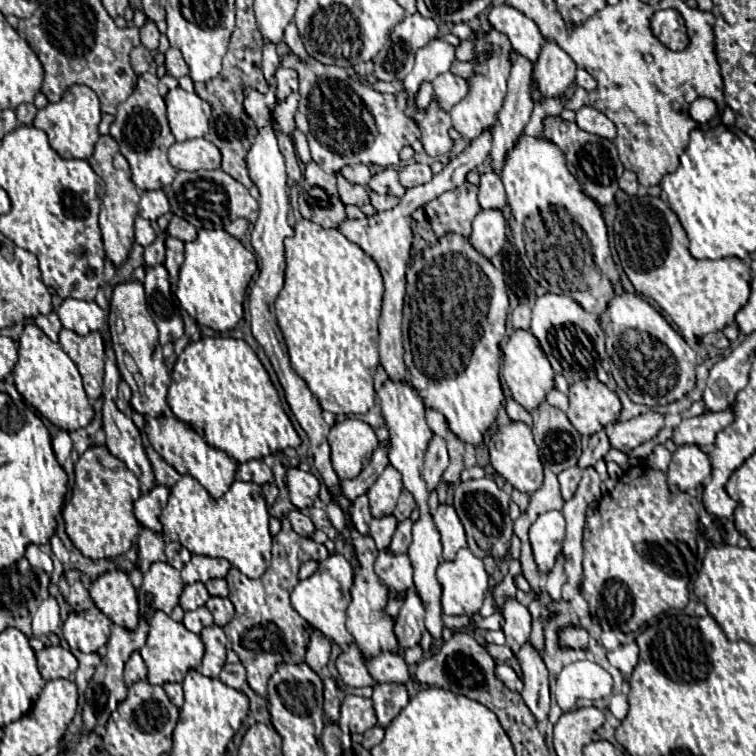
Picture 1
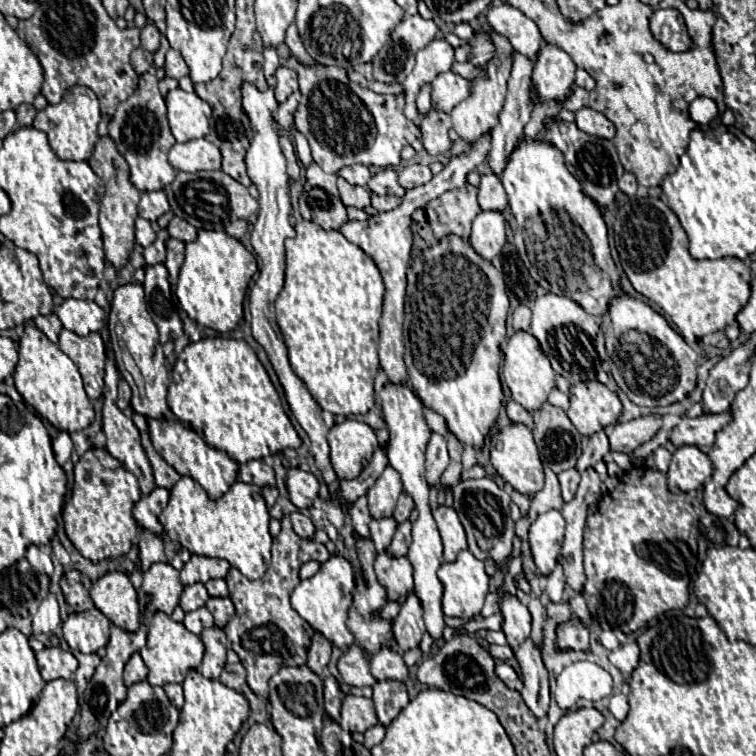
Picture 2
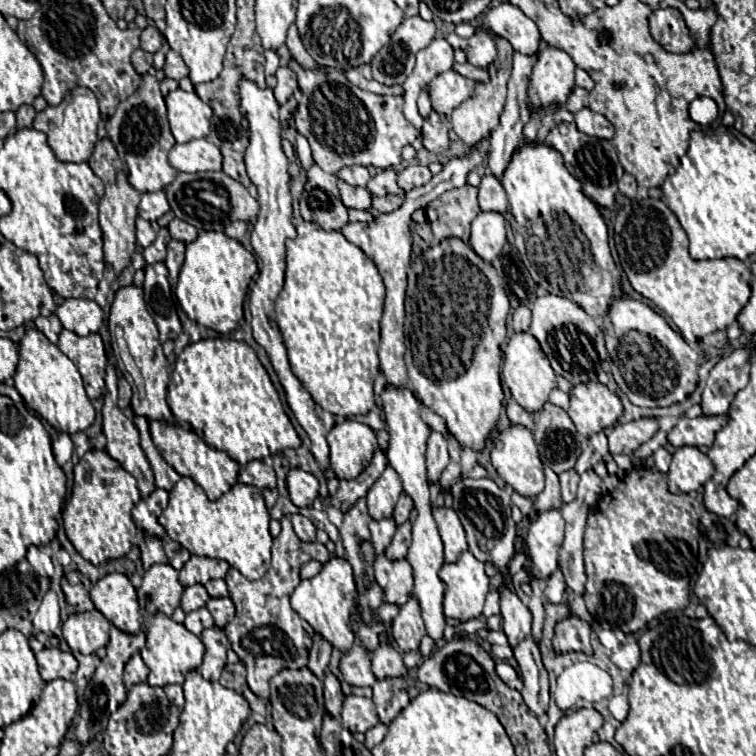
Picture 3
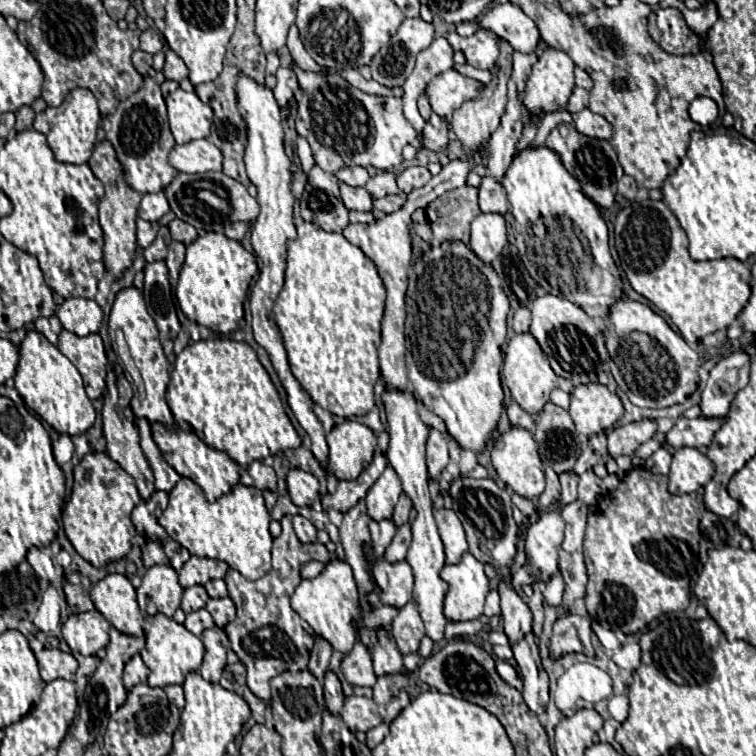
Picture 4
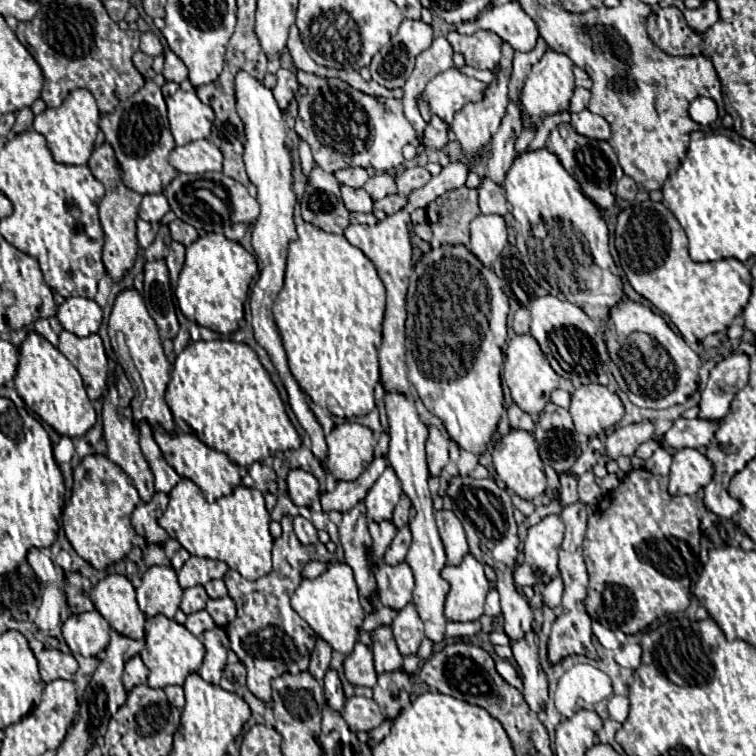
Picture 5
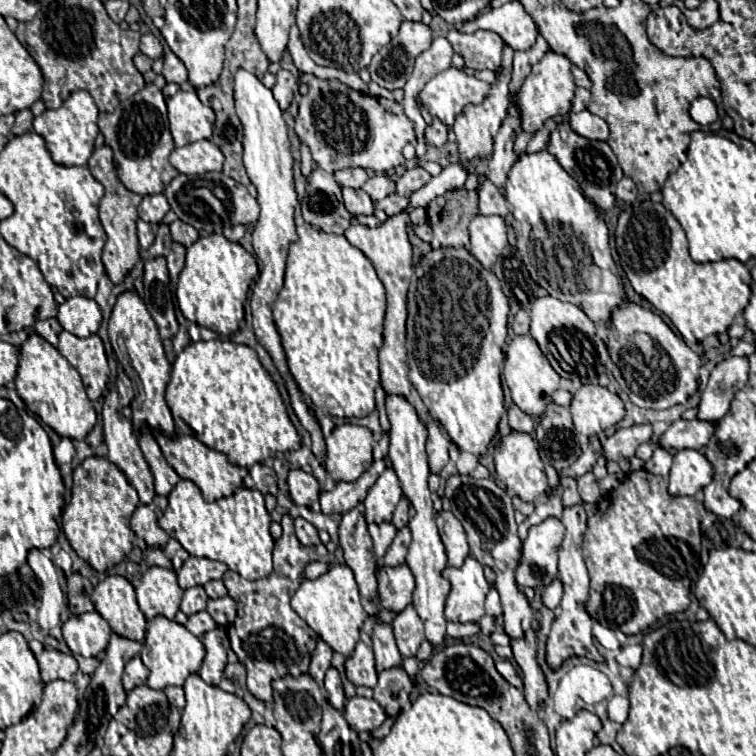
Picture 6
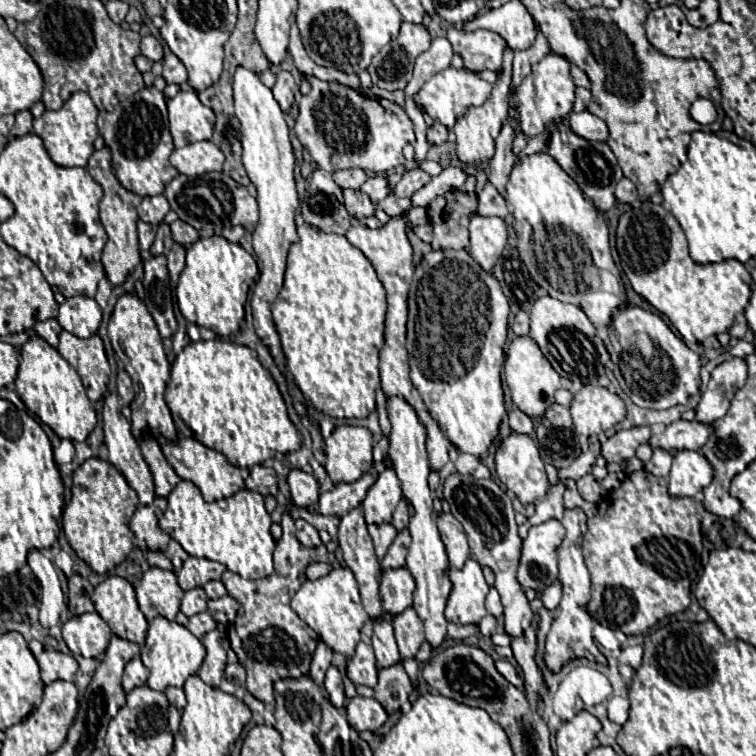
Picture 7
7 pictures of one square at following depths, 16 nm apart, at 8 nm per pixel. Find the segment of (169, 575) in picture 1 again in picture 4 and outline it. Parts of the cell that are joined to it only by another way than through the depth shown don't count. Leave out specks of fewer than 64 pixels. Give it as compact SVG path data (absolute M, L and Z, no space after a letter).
M156 564L146 570L142 578L142 586L138 592L138 604L148 614L166 614L172 618L176 608L180 606L182 586L178 582L178 572L168 564Z

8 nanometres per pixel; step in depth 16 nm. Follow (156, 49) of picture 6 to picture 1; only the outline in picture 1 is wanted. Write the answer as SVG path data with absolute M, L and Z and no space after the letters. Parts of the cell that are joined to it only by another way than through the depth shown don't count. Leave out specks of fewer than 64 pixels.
M146 20L146 24L140 28L140 40L142 40L142 44L148 50L154 50L154 48L158 48L158 38L160 38L160 32L158 32L156 24L150 22L150 20Z

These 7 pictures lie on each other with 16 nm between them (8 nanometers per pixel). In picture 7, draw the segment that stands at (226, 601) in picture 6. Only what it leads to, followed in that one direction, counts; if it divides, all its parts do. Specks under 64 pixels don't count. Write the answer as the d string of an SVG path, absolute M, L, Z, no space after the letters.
M222 596L218 600L208 600L208 612L218 624L230 624L236 618L238 604L232 600L232 596Z

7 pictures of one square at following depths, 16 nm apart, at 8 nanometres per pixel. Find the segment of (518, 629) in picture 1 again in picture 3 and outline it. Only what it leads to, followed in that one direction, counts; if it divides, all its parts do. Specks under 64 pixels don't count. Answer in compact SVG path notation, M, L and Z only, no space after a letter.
M510 590L500 592L500 608L502 608L502 618L504 618L502 630L508 638L508 644L516 648L530 634L532 614L522 604L522 600Z

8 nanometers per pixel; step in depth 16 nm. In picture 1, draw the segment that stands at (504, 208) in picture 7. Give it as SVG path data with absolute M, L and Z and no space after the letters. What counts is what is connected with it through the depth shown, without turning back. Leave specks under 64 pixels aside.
M496 172L480 174L478 190L478 202L482 208L502 208L506 204L506 192Z

